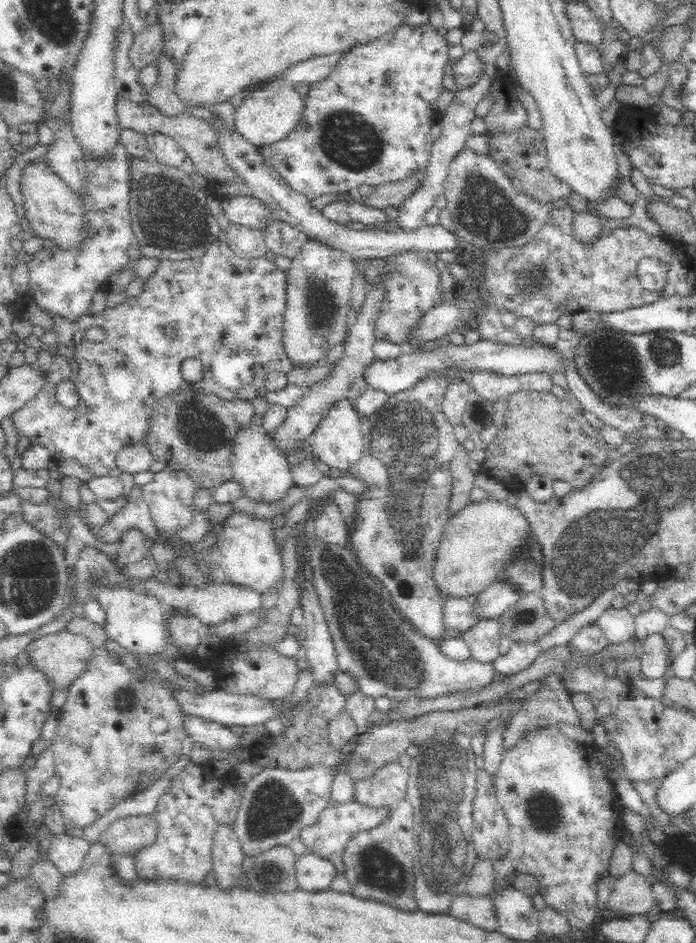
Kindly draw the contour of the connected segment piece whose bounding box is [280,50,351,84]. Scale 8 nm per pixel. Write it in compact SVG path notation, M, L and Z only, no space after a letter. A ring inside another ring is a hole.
M344 50L344 51L337 51L334 53L328 54L328 56L316 56L316 58L310 58L310 60L306 60L306 62L300 62L300 64L296 64L296 66L292 66L292 68L288 68L286 72L283 72L284 76L280 78L285 78L286 80L293 80L294 82L308 82L314 83L318 82L326 78L334 67L336 66L337 62L340 62L340 59L343 59L351 50Z

